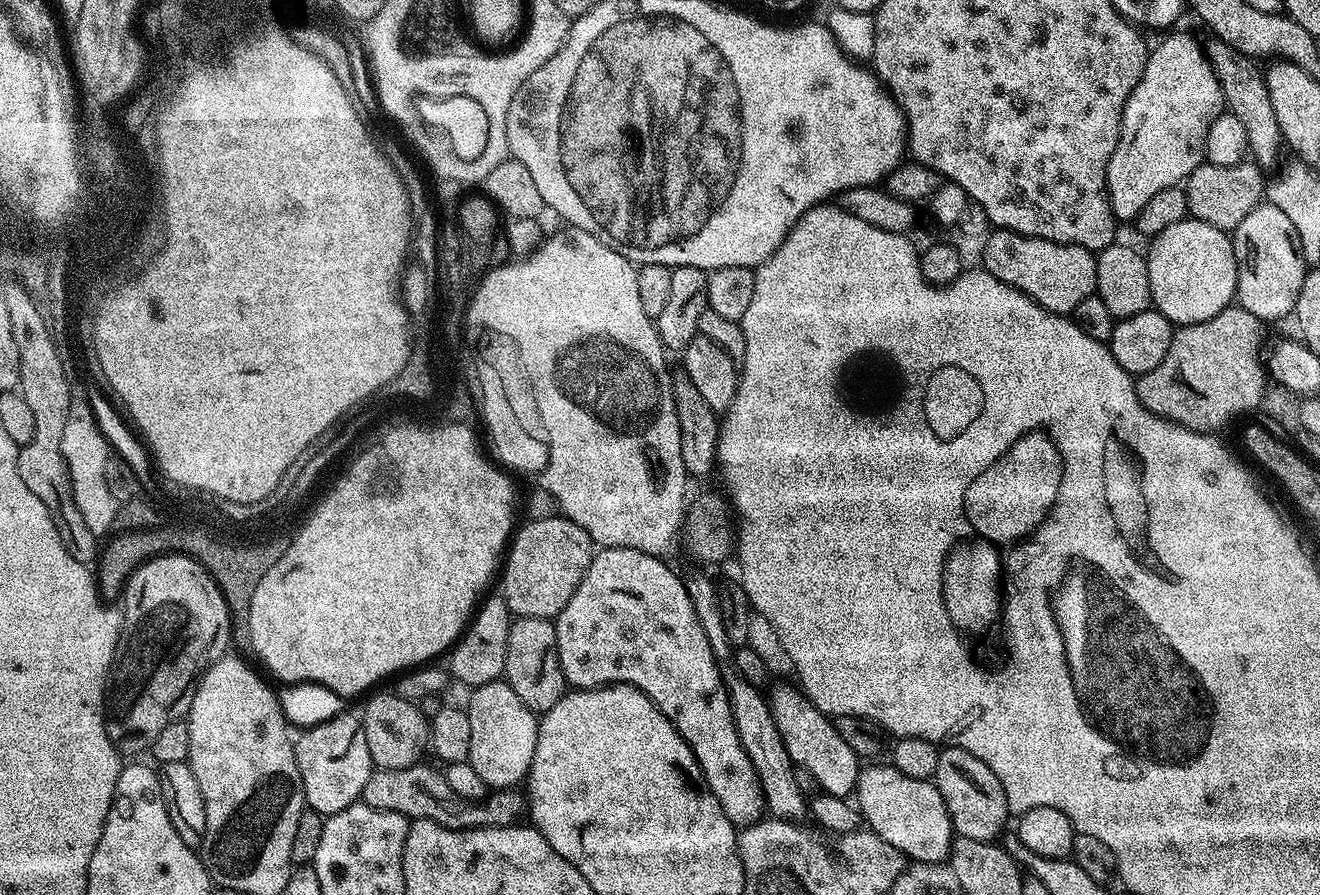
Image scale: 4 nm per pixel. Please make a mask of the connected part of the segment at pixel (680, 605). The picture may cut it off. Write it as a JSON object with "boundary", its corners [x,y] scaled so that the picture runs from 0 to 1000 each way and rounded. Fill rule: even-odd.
{"boundary":[[[455,612],[449,620],[447,632],[444,637],[438,659],[435,659],[435,668],[432,668],[432,673],[429,673],[429,677],[425,682],[424,687],[420,689],[420,696],[424,743],[427,750],[428,761],[436,771],[440,769],[454,769],[459,764],[477,764],[489,774],[498,789],[498,793],[502,793],[502,798],[505,798],[505,802],[508,802],[508,807],[514,816],[514,820],[517,820],[517,825],[523,834],[523,838],[527,845],[527,850],[530,854],[533,874],[541,887],[541,892],[544,892],[544,901],[547,901],[550,914],[553,914],[553,918],[558,922],[558,926],[563,927],[572,921],[580,911],[580,904],[579,902],[577,878],[574,874],[574,865],[571,865],[571,856],[559,825],[559,816],[556,811],[556,802],[553,793],[553,780],[552,779],[552,772],[548,770],[547,746],[542,733],[538,726],[538,717],[535,713],[535,704],[532,704],[532,695],[529,695],[529,686],[526,682],[526,673],[524,672],[522,654],[520,651],[517,653],[502,630],[503,628],[499,621],[493,621],[489,617],[477,615],[477,612]]]}

